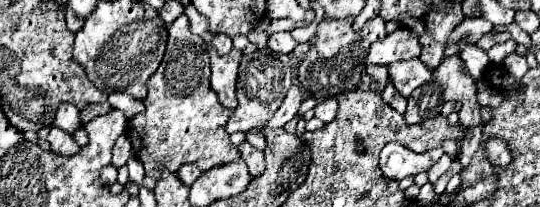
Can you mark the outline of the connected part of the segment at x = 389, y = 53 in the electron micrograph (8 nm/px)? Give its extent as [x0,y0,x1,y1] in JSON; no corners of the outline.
[367,27,421,65]

